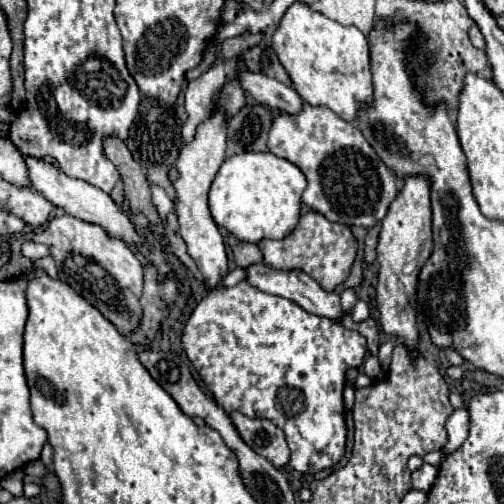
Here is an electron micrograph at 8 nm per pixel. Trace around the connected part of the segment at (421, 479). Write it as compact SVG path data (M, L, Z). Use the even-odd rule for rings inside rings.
M423 464L419 470L413 472L413 488L427 492L433 486L435 476L437 476L437 468L429 466L429 464Z

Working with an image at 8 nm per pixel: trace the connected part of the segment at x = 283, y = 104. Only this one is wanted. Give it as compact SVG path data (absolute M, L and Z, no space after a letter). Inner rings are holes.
M241 56L231 60L229 78L237 80L263 106L269 106L273 110L281 110L287 114L299 114L301 112L303 100L293 88L281 84L275 78L249 72Z

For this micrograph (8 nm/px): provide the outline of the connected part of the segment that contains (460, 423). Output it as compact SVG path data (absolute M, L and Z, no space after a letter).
M465 408L461 410L455 410L455 414L447 420L447 434L449 434L449 440L443 448L443 452L451 454L455 448L453 446L461 446L467 438L467 432L469 432L469 412Z

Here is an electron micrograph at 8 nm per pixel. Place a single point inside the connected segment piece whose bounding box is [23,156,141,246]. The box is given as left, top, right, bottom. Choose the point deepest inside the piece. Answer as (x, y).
(78, 198)

